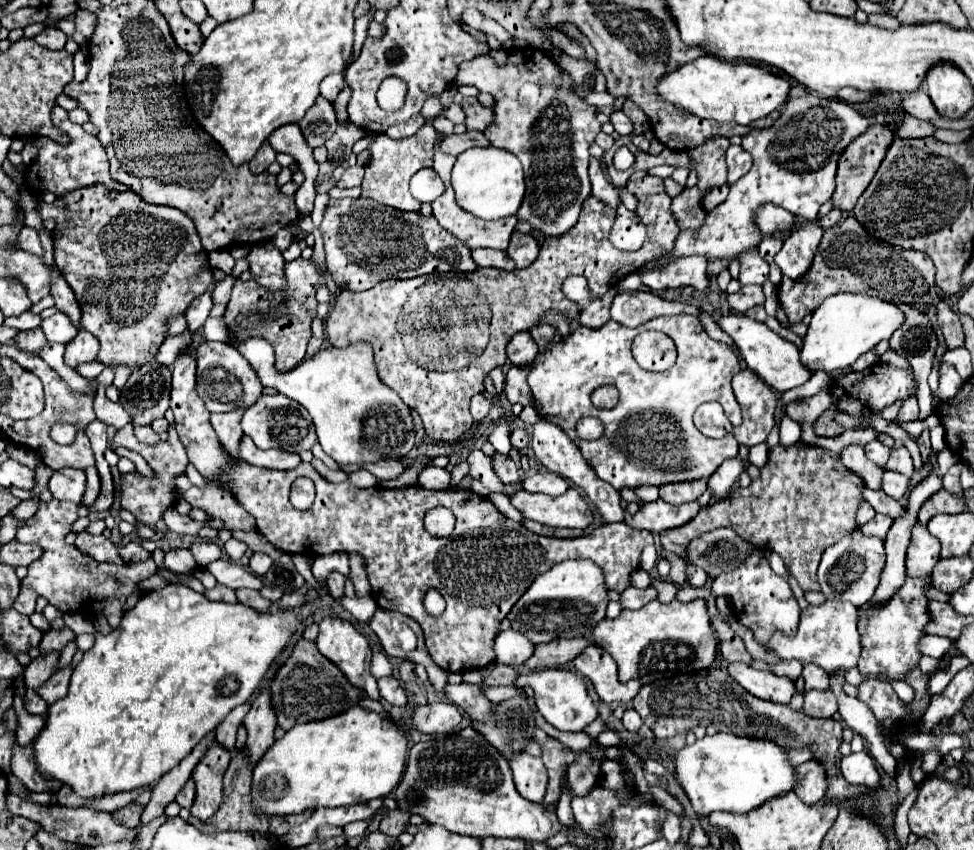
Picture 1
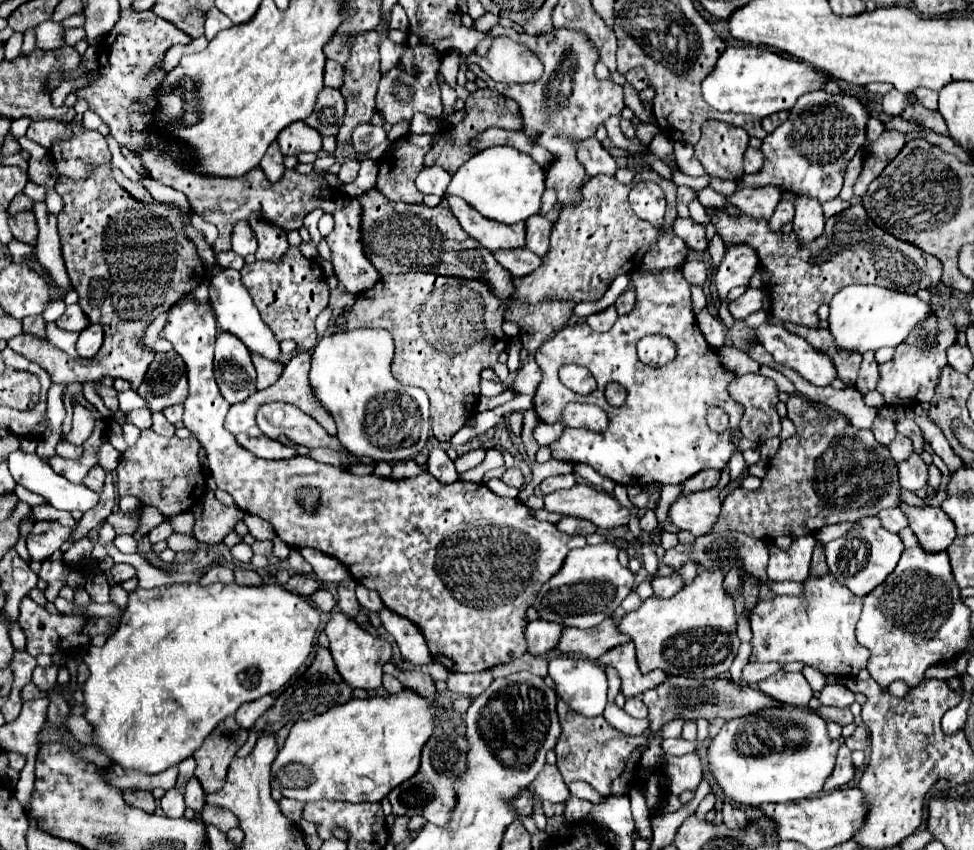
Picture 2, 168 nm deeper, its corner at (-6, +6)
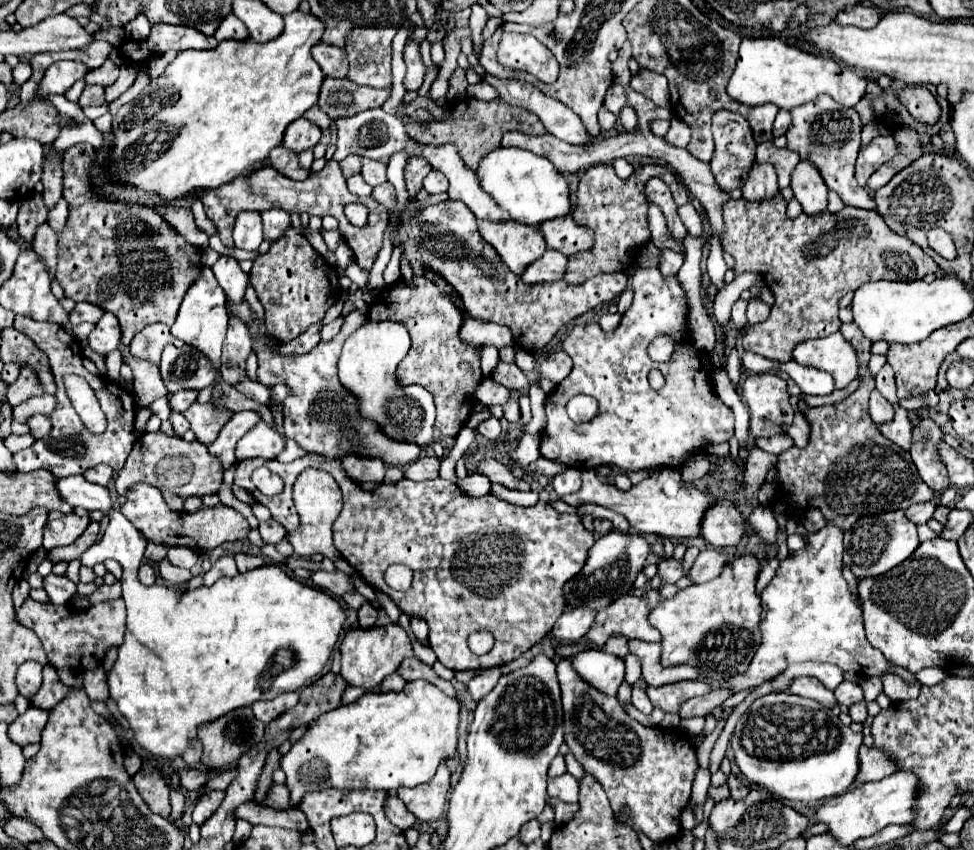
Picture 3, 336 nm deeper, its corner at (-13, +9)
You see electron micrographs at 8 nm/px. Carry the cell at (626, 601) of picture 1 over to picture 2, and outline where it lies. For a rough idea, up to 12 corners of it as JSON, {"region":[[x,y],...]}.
{"region":[[680,574],[654,578],[654,594],[670,598],[684,586]]}

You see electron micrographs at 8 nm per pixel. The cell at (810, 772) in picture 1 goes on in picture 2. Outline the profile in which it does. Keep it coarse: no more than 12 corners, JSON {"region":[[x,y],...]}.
{"region":[[846,744],[838,750],[832,778],[824,792],[846,786],[856,774],[852,752]]}

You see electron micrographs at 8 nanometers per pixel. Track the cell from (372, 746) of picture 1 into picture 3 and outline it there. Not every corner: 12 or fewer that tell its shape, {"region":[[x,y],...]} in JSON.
{"region":[[427,681],[319,715],[283,755],[313,791],[427,783],[459,701]]}

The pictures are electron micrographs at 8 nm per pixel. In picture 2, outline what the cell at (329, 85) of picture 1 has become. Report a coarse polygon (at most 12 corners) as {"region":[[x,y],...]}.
{"region":[[328,60],[324,66],[324,86],[340,88],[344,68]]}

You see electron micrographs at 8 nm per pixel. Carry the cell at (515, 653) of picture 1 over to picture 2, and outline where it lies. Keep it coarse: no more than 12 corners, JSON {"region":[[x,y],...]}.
{"region":[[548,620],[526,628],[528,652],[544,656],[560,642],[564,626]]}

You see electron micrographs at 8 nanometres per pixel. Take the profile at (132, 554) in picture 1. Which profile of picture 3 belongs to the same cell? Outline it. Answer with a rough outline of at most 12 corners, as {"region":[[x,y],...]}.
{"region":[[109,517],[81,557],[123,565],[111,699],[155,759],[199,725],[307,687],[345,611],[279,565],[141,585],[147,539]]}

